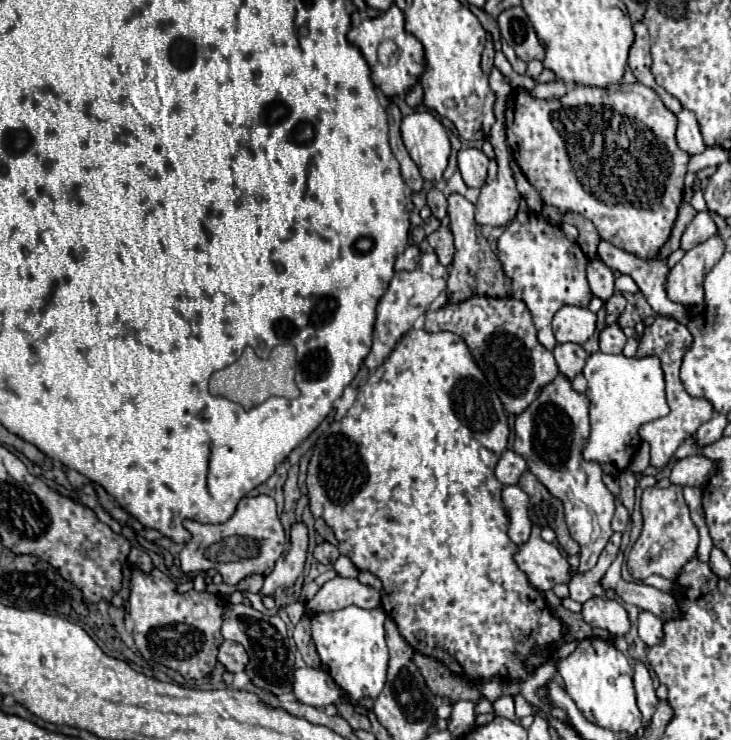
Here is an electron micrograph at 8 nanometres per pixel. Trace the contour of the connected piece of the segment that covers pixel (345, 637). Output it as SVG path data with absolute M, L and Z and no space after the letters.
M348 606L336 612L318 612L310 618L312 622L312 640L316 646L316 652L322 660L322 664L328 668L328 674L336 680L336 684L348 694L352 700L362 700L362 698L376 698L386 680L386 670L388 670L388 646L384 638L384 620L386 614L380 610L364 610L358 606Z

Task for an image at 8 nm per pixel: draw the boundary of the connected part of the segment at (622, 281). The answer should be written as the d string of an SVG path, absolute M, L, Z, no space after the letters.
M624 274L616 280L616 290L618 292L630 292L630 294L638 294L640 292L640 288L636 286L636 282L630 276L624 276Z

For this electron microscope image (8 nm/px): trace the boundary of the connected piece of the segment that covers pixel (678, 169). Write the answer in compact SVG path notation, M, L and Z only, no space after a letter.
M640 82L618 84L616 88L578 88L578 94L566 94L564 102L540 100L540 98L534 98L528 90L516 88L508 96L504 118L506 118L506 140L514 152L514 160L520 166L520 170L524 172L524 176L528 178L528 182L540 192L544 204L552 204L552 206L560 208L560 212L578 212L578 214L586 216L588 220L594 222L602 240L608 240L608 242L616 244L618 248L624 248L626 252L636 252L636 256L652 256L652 252L656 252L656 248L660 248L660 244L664 244L664 240L668 240L668 232L672 230L672 224L678 214L678 206L682 202L682 186L684 186L688 156L684 156L684 152L680 152L680 148L676 144L676 136L674 136L676 116L662 104L660 96L652 88L648 88Z

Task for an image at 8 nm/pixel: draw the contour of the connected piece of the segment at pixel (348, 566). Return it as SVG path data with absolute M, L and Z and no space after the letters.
M340 556L336 562L334 562L334 570L338 572L338 574L342 574L342 576L358 576L358 568L352 564L352 560L348 558L348 556Z

